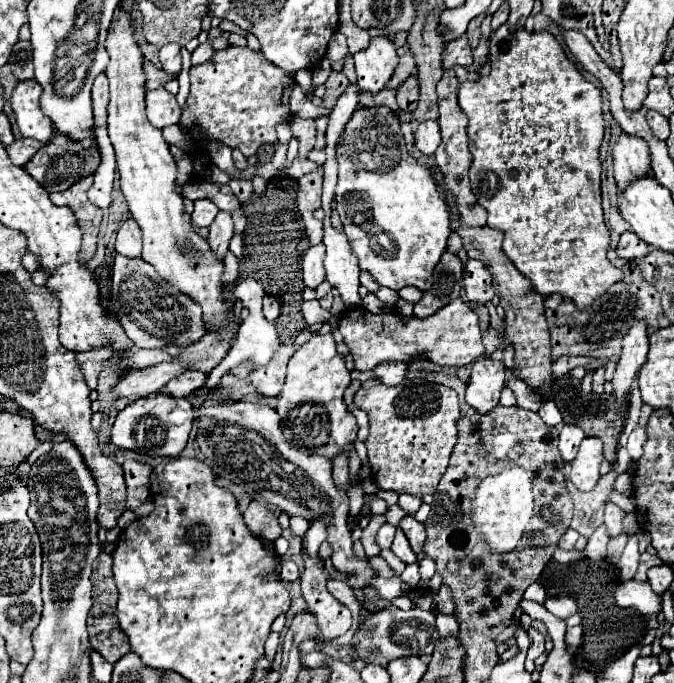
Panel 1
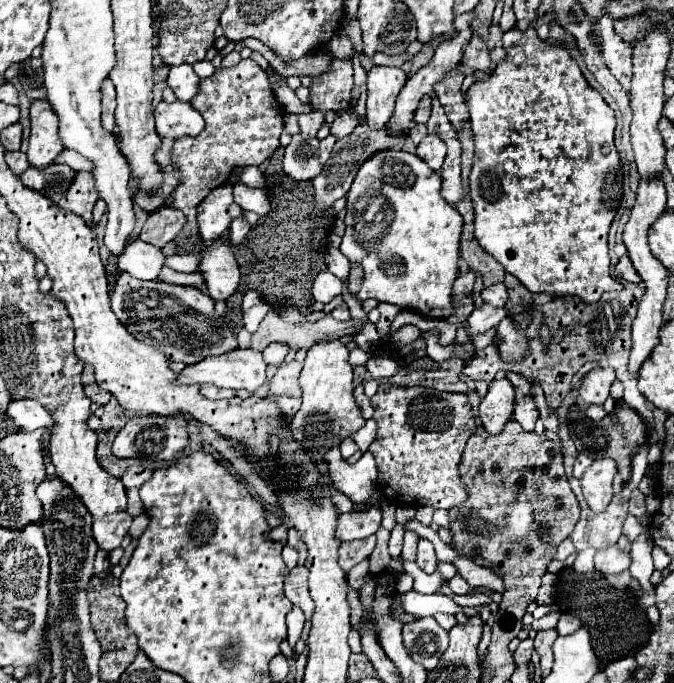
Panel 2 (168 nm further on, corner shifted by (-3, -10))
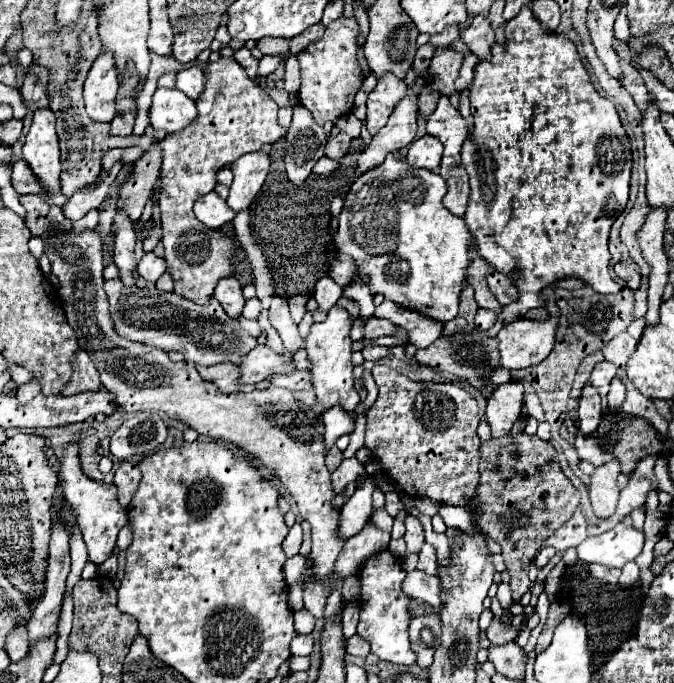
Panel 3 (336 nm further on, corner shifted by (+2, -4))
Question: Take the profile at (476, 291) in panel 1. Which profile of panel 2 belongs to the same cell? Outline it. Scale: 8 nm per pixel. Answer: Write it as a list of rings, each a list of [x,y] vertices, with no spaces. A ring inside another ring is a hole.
[[[493,284],[481,290],[481,298],[491,306],[503,306],[507,302],[507,288],[505,284]]]

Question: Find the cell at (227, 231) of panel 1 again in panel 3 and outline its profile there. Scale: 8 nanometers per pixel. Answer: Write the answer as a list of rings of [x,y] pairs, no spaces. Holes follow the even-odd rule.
[[[234,276],[218,282],[218,286],[214,290],[214,298],[222,304],[222,308],[226,310],[226,314],[230,318],[236,320],[242,316],[242,308],[244,308],[246,298],[242,296],[242,286]]]

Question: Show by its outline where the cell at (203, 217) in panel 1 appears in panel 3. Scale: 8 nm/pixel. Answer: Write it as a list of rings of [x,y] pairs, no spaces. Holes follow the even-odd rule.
[[[210,192],[210,194],[202,196],[200,200],[196,200],[194,214],[208,228],[220,228],[226,222],[232,222],[236,216],[236,212],[232,208],[228,208],[228,204],[216,192]]]

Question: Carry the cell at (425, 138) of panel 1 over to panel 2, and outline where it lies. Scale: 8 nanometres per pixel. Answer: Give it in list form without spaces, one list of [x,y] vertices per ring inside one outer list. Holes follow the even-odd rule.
[[[425,136],[419,144],[417,144],[417,152],[415,152],[429,168],[439,170],[443,166],[443,158],[445,158],[445,144],[443,140],[439,140],[437,136]]]

